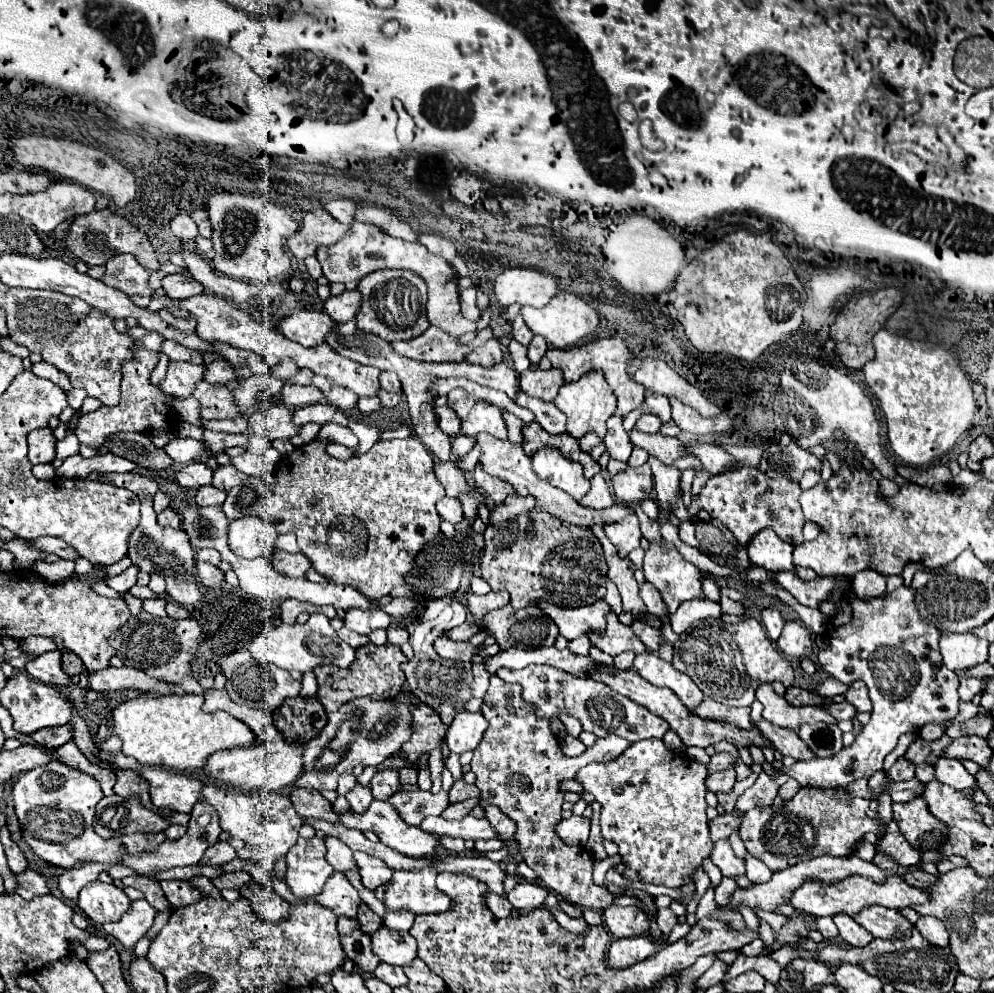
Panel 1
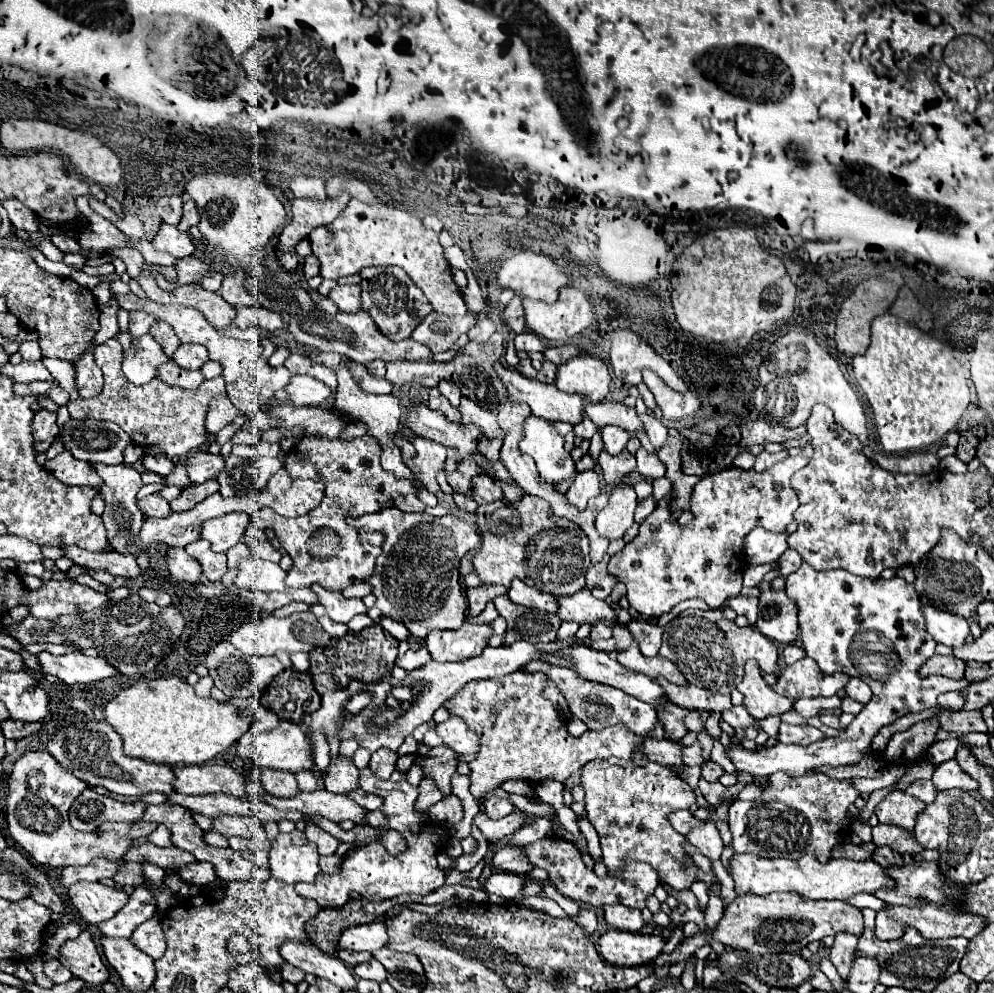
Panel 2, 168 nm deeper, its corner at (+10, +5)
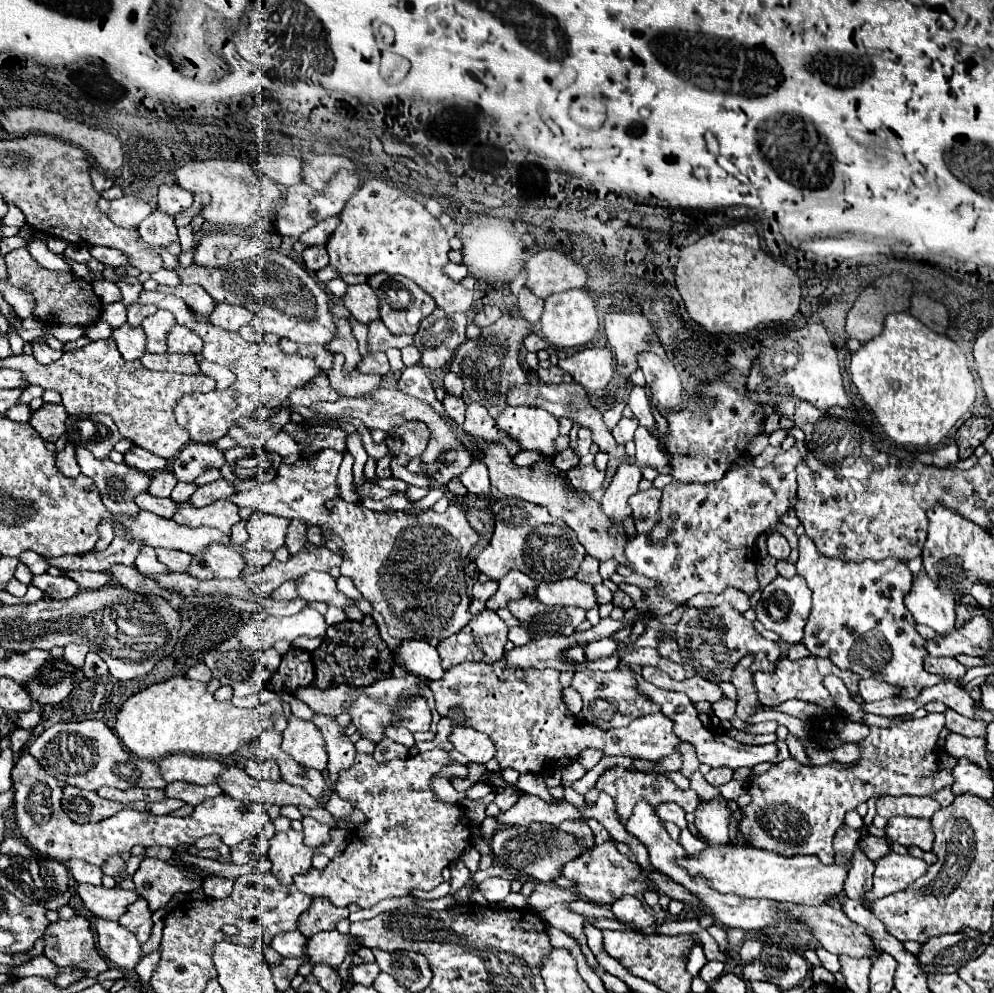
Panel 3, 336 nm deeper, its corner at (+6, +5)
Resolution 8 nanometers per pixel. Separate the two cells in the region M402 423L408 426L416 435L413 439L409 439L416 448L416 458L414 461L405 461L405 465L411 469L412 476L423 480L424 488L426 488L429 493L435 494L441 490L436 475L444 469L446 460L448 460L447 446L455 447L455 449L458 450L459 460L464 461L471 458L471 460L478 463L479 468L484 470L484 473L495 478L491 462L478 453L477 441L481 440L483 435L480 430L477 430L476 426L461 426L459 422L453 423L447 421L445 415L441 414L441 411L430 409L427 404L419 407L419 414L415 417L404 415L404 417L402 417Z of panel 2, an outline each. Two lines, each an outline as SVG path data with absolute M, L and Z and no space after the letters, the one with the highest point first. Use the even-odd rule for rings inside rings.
M427 404L419 407L419 414L415 417L404 415L402 423L415 433L431 441L437 441L444 446L455 447L459 460L468 458L476 461L484 473L495 478L493 466L487 458L478 453L477 441L483 438L476 426L461 426L459 422L447 421L441 411L430 409Z
M420 436L409 441L416 448L416 458L414 461L405 461L405 465L411 469L412 476L423 480L424 488L429 493L438 493L441 489L436 475L444 469L448 460L447 446Z

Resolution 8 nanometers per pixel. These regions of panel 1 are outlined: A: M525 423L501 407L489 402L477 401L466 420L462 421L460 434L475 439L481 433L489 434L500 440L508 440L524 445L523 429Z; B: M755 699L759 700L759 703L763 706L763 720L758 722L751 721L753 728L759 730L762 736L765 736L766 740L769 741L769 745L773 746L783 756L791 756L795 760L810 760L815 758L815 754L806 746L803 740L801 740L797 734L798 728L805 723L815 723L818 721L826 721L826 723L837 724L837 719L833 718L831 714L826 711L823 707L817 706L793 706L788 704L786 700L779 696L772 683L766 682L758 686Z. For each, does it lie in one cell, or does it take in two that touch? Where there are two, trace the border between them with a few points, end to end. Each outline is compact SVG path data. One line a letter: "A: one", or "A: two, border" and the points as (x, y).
A: two, border (503, 409), (502, 417), (505, 423), (507, 438)
B: two, border (763, 719), (765, 718), (778, 726), (791, 728), (796, 731)

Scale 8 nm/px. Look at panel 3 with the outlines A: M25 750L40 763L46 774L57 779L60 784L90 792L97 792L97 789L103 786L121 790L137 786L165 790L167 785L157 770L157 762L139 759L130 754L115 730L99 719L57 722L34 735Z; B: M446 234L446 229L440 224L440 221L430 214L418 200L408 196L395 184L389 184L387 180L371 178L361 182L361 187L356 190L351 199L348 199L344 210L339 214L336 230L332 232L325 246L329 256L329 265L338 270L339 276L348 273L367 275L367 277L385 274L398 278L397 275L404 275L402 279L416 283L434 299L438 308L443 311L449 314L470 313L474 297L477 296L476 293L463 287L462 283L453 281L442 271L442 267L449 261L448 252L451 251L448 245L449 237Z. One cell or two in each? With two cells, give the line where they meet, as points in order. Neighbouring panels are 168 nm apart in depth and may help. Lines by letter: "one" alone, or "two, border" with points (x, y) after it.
A: one
B: one

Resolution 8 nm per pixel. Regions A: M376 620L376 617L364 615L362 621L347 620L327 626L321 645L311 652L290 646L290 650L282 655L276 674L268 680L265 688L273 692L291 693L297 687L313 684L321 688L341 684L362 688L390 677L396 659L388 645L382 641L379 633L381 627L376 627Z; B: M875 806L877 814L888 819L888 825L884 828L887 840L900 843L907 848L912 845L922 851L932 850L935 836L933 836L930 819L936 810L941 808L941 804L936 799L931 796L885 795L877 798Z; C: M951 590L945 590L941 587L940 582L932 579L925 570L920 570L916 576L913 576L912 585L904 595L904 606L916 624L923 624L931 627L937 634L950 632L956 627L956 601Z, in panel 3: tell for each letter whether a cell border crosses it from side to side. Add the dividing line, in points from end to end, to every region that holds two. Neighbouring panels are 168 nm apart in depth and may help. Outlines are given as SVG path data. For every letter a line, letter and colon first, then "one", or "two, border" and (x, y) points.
A: two, border (311, 652), (310, 660), (313, 667), (313, 683)
B: two, border (888, 819), (895, 815), (929, 819)
C: one

